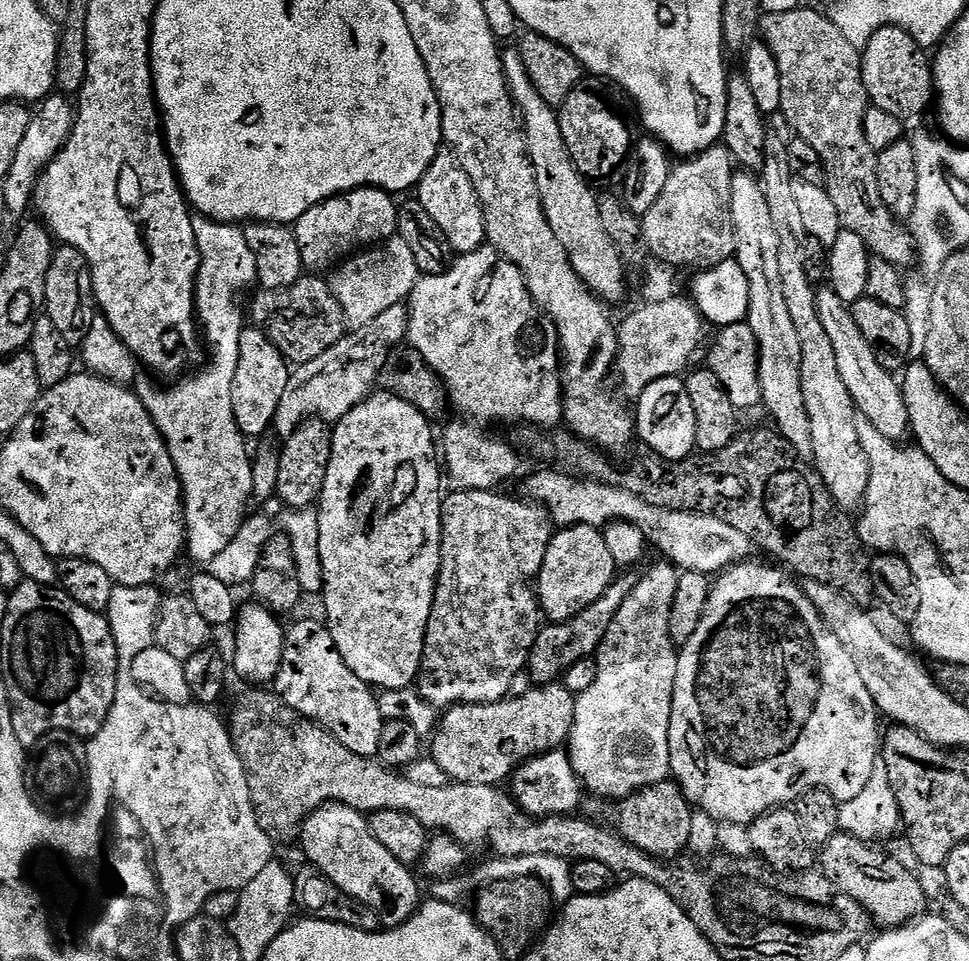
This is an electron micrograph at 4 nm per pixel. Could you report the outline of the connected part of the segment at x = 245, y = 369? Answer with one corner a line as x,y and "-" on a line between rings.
255,326
245,327
239,336
238,365
231,387
231,405
234,406
235,422
246,438
260,436
273,427
277,408
281,404
290,376
288,362
268,336

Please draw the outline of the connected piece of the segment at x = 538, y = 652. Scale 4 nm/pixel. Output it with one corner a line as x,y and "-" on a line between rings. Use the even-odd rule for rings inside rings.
632,574
617,575
602,594
602,598
598,598
598,602
583,608
581,612
574,614
574,618
548,622
541,627
540,632
534,638
534,646
528,655
526,669
533,685
555,684
564,677
574,663
588,657
595,657
596,651
600,649
606,638
606,630
610,630
610,622
614,622
622,602
626,602
626,598
630,598
630,590
634,590
637,577
628,575

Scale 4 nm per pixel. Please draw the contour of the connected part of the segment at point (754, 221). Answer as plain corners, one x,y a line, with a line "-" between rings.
740,170
733,175
730,186
730,214
736,235
734,258
746,274
746,282
750,282
747,324
757,339
762,408
772,415
773,422
771,423
775,431
784,436
786,442
790,442
790,446
794,446
797,452
808,454
812,451
812,439
810,438
810,418
806,414
806,398
802,398
802,342
798,342
798,330
794,330
794,322
790,319
790,309
786,306
786,298
782,298
782,278
778,274
778,233
774,230
770,206
766,206
764,186
756,176
755,178
752,176
755,175
748,170

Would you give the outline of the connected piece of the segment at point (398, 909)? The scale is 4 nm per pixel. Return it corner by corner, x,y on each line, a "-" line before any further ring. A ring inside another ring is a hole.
324,804
306,818
300,830
298,844
308,855
307,863
320,868
338,890
346,890
350,898
366,902
374,914
378,914
385,929
406,923
422,903
420,884
412,877
413,869
398,862
370,834
365,813
355,812
345,804

